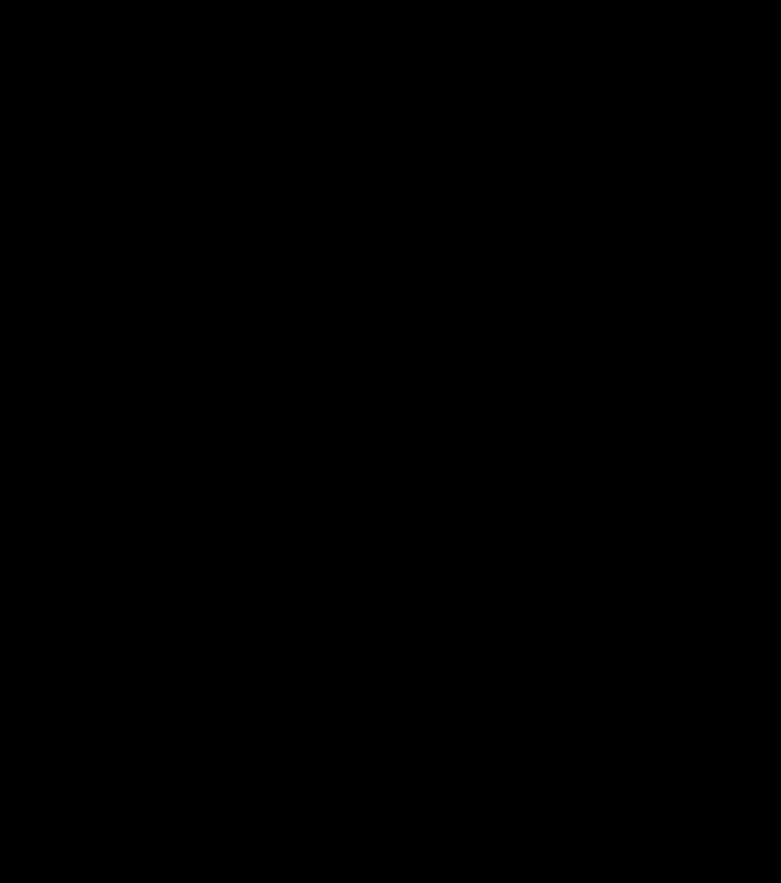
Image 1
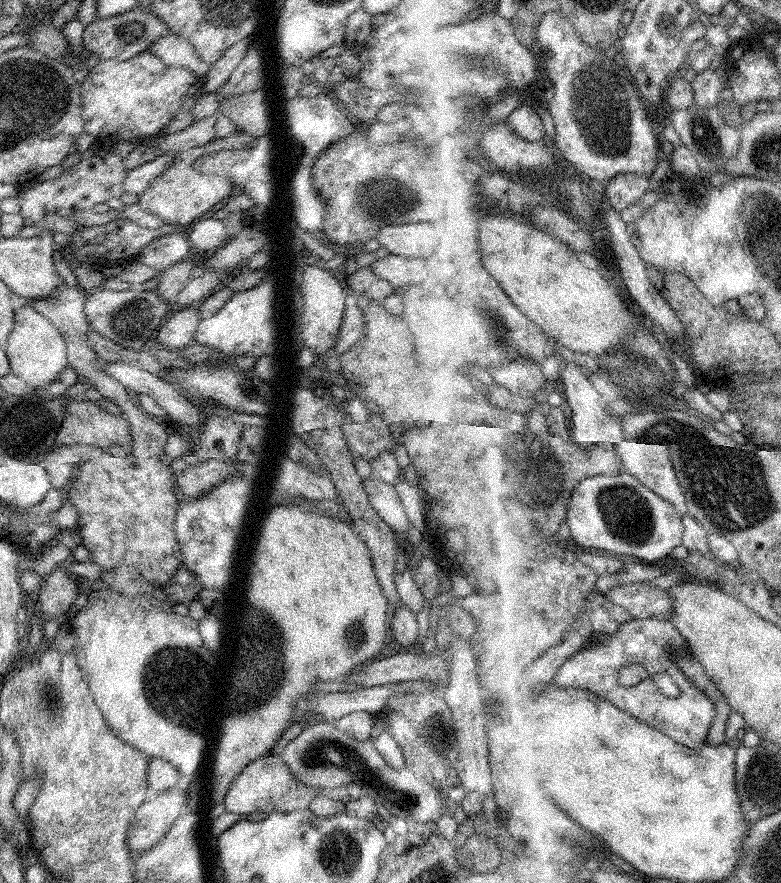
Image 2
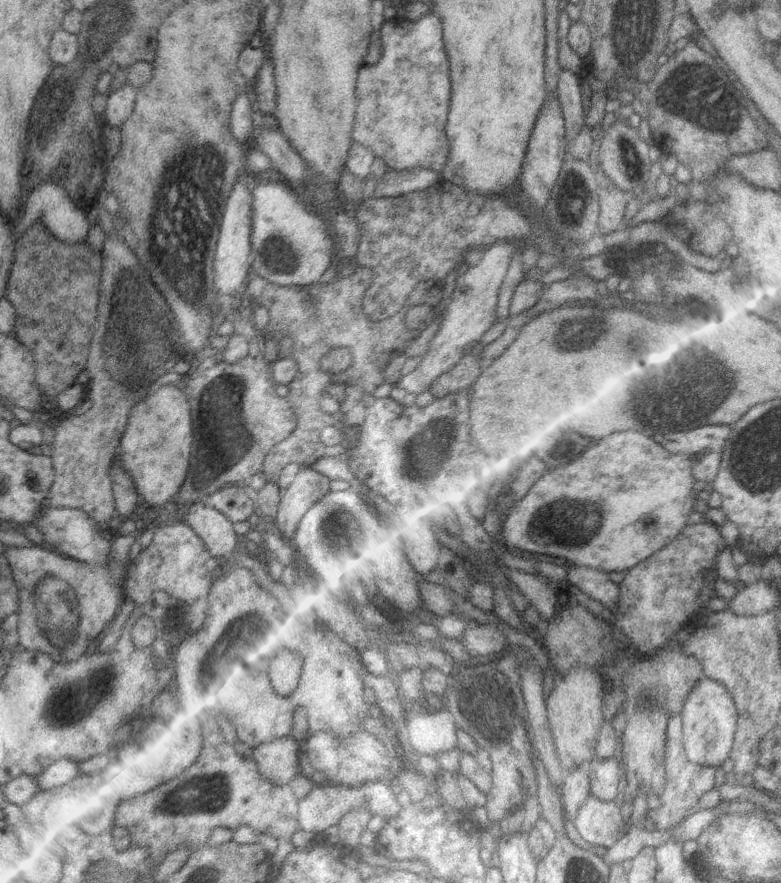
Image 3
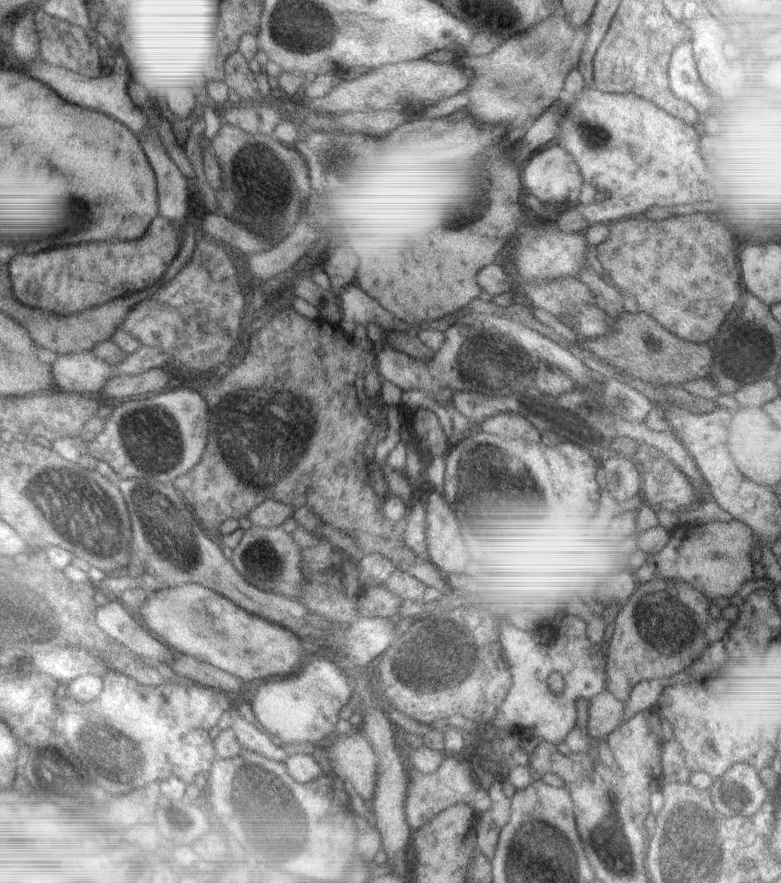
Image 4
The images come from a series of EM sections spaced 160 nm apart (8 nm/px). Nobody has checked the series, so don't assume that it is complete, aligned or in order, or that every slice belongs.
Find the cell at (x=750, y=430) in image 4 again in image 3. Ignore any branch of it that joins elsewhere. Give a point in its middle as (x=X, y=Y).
(x=573, y=720)

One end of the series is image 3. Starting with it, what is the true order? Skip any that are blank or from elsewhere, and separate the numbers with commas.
3, 2, 4

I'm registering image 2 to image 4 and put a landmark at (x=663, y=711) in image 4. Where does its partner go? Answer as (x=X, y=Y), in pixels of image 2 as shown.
(x=209, y=113)

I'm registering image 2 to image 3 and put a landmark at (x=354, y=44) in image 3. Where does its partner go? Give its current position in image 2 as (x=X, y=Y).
(x=730, y=683)

